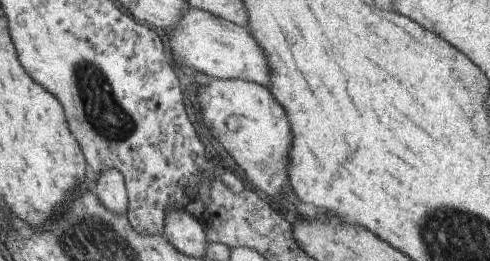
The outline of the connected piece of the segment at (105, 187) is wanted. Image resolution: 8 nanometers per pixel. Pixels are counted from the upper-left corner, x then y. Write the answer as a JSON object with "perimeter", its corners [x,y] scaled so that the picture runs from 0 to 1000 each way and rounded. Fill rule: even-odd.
{"perimeter":[[[237,640],[222,644],[204,667],[198,690],[196,751],[208,782],[229,812],[257,824],[263,785],[263,751],[255,709],[251,659]]]}

